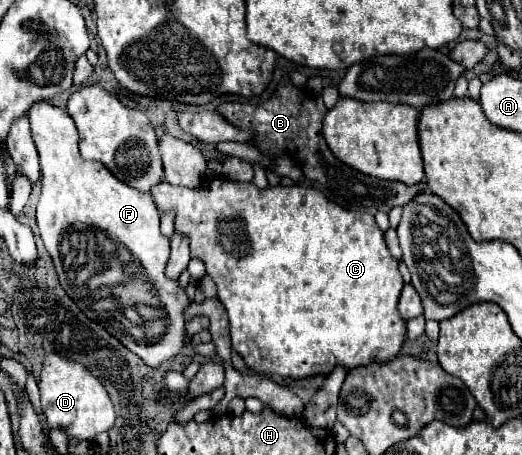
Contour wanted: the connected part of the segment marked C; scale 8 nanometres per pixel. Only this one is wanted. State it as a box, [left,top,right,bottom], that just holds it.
[151,177,407,379]

